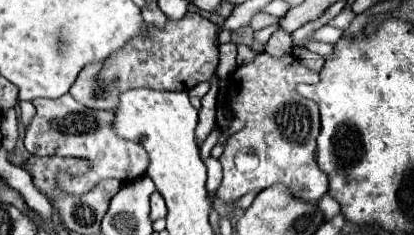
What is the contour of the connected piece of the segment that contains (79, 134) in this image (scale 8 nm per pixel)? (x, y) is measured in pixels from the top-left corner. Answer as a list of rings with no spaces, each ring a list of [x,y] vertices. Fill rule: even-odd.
[[[69,93],[59,99],[35,99],[37,113],[25,135],[25,147],[31,155],[83,157],[91,161],[91,171],[83,177],[59,175],[59,187],[71,195],[83,195],[101,179],[119,179],[123,183],[141,177],[147,171],[147,153],[141,145],[115,137],[113,111],[91,111],[79,105]]]

